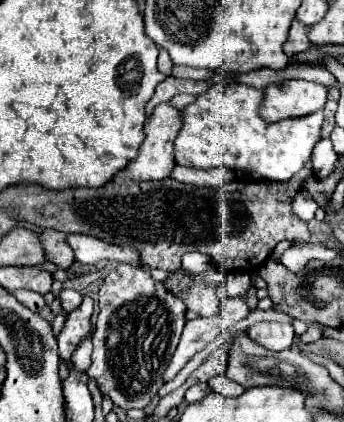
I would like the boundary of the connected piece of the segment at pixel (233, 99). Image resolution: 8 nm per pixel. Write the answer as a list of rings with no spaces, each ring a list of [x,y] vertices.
[[[212,85],[206,93],[198,95],[194,103],[184,107],[184,125],[174,141],[174,161],[182,167],[194,169],[214,169],[218,165],[226,165],[230,169],[256,169],[264,179],[270,181],[288,181],[294,173],[298,173],[304,163],[310,159],[314,145],[320,141],[320,127],[324,121],[322,111],[316,111],[306,117],[286,119],[280,123],[266,123],[258,115],[258,105],[264,99],[262,91],[250,85]]]

